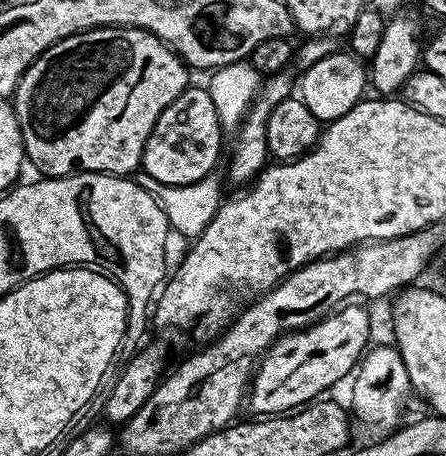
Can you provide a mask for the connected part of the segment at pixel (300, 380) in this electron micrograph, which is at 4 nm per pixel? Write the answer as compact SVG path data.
M347 303L327 317L309 325L307 329L296 329L278 338L257 362L252 384L248 389L248 409L254 415L286 415L315 399L321 398L325 389L330 389L341 377L349 378L360 358L368 348L370 337L370 317L362 303Z

